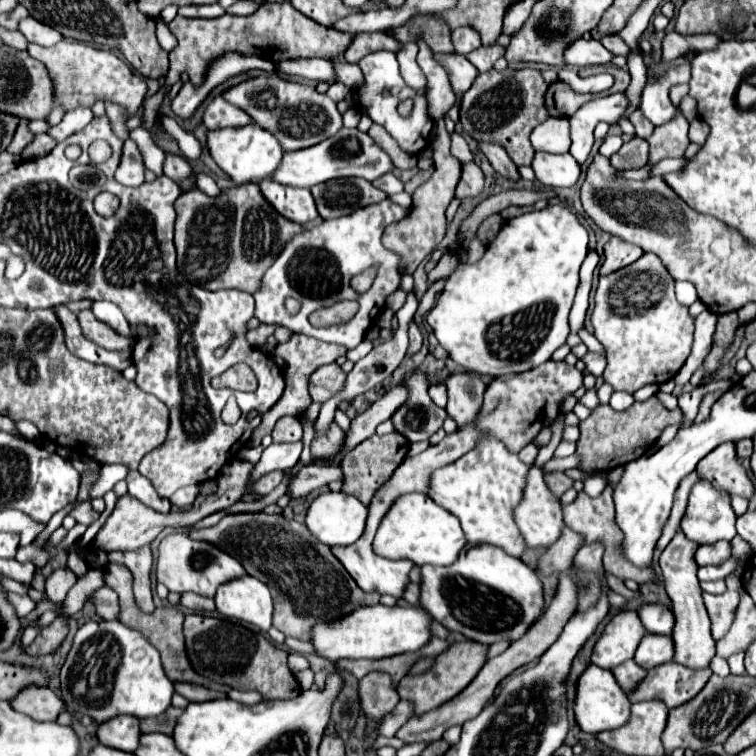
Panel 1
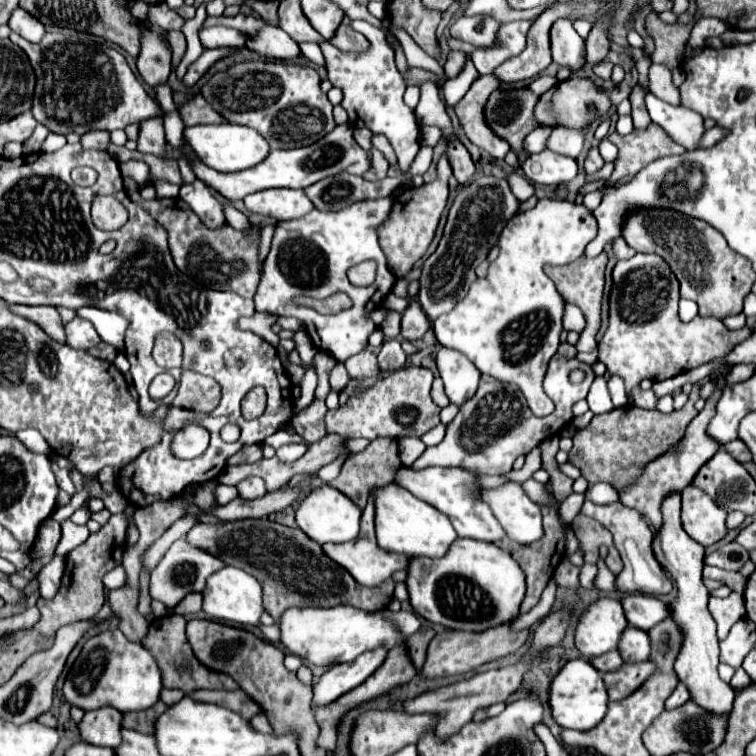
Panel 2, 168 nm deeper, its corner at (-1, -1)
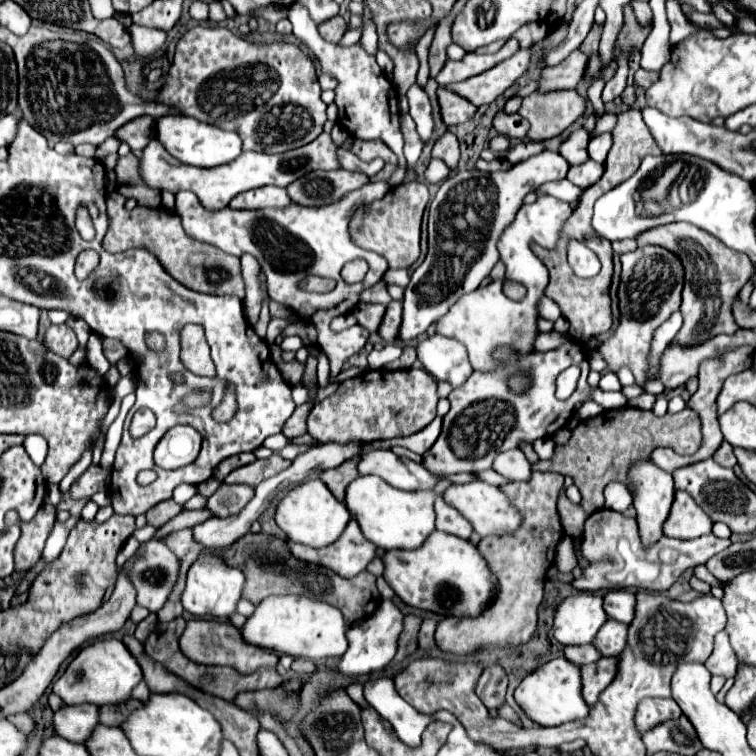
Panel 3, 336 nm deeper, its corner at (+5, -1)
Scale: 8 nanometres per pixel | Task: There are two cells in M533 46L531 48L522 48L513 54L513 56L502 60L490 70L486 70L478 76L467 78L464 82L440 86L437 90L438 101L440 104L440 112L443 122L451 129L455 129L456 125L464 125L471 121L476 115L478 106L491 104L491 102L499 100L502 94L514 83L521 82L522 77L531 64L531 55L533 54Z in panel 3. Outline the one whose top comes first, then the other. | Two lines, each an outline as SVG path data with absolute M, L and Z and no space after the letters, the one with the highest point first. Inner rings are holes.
M533 46L531 48L521 47L513 56L502 60L490 70L467 78L464 82L448 85L447 89L454 90L463 98L468 98L469 102L477 107L491 104L499 100L514 83L523 80L521 76L529 70L533 50Z
M440 86L437 90L440 112L443 122L451 129L456 125L464 125L471 121L476 115L478 107L469 102L468 98L463 98L454 90Z

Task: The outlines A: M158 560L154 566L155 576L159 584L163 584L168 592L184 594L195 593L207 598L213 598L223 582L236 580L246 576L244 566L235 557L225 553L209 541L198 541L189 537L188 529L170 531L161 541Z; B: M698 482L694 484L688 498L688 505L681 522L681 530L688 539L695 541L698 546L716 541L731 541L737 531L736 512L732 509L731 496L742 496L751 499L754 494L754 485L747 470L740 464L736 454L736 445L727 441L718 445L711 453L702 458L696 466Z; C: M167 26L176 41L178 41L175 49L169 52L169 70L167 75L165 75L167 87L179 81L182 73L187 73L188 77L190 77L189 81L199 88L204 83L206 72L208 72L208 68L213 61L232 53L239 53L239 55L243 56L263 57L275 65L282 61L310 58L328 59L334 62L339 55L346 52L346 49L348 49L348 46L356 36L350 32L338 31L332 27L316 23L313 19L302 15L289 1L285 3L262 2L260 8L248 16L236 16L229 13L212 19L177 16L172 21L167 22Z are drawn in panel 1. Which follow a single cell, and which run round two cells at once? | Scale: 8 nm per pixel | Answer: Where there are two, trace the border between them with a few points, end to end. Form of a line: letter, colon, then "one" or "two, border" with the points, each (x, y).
A: one
B: two, border (699, 478), (708, 480), (717, 488), (726, 491), (730, 496)
C: one

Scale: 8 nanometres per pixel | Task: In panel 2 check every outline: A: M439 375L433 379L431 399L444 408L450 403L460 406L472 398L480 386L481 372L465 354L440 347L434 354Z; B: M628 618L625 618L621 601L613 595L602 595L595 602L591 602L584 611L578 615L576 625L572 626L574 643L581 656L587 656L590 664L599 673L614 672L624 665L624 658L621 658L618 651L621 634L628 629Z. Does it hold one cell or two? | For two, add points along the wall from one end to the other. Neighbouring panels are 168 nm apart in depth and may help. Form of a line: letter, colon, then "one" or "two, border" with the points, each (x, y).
A: two, border (438, 375), (443, 384), (443, 390), (450, 402)
B: two, border (617, 651), (612, 649), (598, 656), (587, 658)

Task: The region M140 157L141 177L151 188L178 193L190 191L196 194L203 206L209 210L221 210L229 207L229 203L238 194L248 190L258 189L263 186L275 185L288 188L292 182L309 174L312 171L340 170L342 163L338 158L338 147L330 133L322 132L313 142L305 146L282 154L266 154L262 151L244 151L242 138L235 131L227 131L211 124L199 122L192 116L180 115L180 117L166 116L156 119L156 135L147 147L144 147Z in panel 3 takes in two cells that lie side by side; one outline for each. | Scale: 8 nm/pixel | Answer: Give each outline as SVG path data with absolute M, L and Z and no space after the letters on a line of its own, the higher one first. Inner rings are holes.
M166 116L156 119L155 139L166 146L167 152L183 164L200 168L215 168L230 164L243 154L243 142L235 131L227 131L211 124L199 122L192 116Z
M322 132L313 142L308 142L305 146L294 150L288 150L288 152L282 152L282 154L266 154L262 151L243 151L242 156L239 156L230 164L215 166L215 168L200 168L197 166L183 164L177 158L172 157L167 152L166 146L163 146L162 142L158 142L157 139L151 141L147 147L144 147L140 157L140 171L141 177L146 184L151 188L158 188L158 190L169 191L178 193L180 191L190 191L196 194L197 198L201 201L203 206L206 206L209 210L221 210L221 208L229 207L229 203L238 194L246 193L248 190L258 189L263 186L275 185L278 187L288 188L292 182L298 181L299 178L309 174L312 171L322 170L340 170L342 169L342 163L338 158L338 147L334 138L330 136L330 133Z

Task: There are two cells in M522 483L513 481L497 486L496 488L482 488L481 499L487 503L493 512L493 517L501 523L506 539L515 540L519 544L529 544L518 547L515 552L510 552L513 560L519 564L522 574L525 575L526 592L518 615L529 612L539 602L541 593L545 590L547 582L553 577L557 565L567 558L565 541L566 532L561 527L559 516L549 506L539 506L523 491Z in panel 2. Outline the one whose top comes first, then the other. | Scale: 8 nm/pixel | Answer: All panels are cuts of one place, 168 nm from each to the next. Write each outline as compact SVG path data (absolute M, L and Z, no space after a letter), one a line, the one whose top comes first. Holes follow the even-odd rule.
M513 481L496 488L482 488L481 499L501 523L506 539L532 544L543 537L541 507L523 491L522 483Z
M540 506L542 512L542 526L543 526L543 537L536 542L532 542L527 546L518 547L515 552L510 552L513 560L519 564L522 570L522 574L525 575L526 592L523 601L521 602L521 607L518 611L518 615L522 615L525 612L529 612L539 602L541 598L541 593L545 590L547 582L553 577L553 573L557 569L557 565L567 558L565 541L566 532L565 529L561 527L559 522L559 516L553 508L549 506Z

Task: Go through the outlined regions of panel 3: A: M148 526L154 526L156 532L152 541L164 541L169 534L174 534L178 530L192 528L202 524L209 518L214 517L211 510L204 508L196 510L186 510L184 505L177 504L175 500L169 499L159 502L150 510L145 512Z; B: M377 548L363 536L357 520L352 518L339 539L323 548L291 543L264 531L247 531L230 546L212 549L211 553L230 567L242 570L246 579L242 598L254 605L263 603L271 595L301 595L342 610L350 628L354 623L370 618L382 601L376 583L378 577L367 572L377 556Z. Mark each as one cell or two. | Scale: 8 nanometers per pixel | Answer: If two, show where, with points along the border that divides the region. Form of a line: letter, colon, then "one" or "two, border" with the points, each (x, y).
A: two, border (183, 508), (170, 518), (156, 529)
B: two, border (288, 541), (287, 544), (290, 550), (300, 559), (319, 563), (345, 578), (366, 571)

